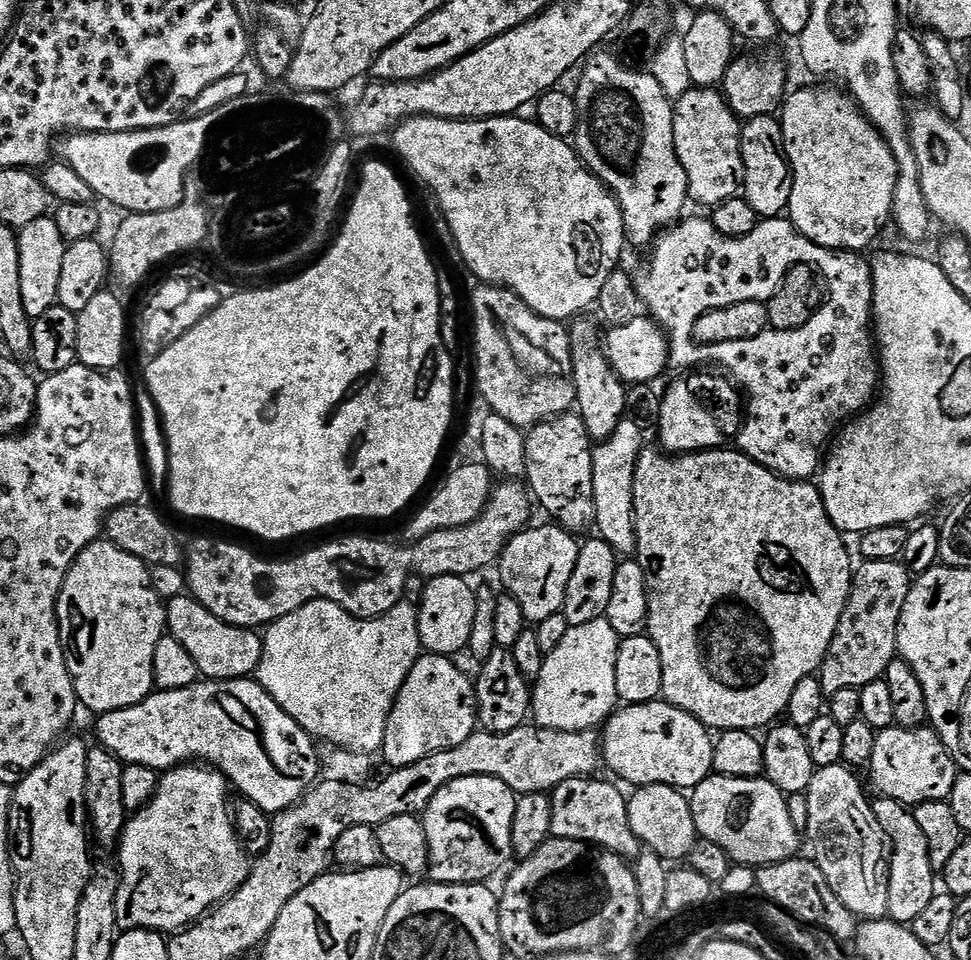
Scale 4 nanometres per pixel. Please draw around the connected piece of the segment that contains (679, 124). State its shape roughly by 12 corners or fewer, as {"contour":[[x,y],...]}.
{"contour":[[715,87],[675,97],[672,145],[688,197],[740,188],[741,121]]}

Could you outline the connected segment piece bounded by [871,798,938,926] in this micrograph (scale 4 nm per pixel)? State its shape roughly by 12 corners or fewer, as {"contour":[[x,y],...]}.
{"contour":[[896,800],[871,801],[890,849],[888,916],[909,925],[937,891],[930,850]]}

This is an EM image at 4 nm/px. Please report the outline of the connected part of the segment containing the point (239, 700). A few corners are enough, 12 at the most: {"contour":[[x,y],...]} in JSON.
{"contour":[[255,678],[95,717],[99,747],[203,762],[275,814],[317,783],[308,731]]}

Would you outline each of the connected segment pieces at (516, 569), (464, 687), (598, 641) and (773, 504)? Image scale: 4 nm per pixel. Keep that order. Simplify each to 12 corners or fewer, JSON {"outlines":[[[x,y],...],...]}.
{"outlines":[[[563,527],[514,532],[503,591],[525,621],[561,607],[578,544]],[[451,657],[413,659],[378,750],[410,765],[475,729]],[[565,627],[530,688],[542,728],[595,729],[618,700],[616,631]],[[635,459],[663,699],[763,729],[852,589],[815,483]]]}

